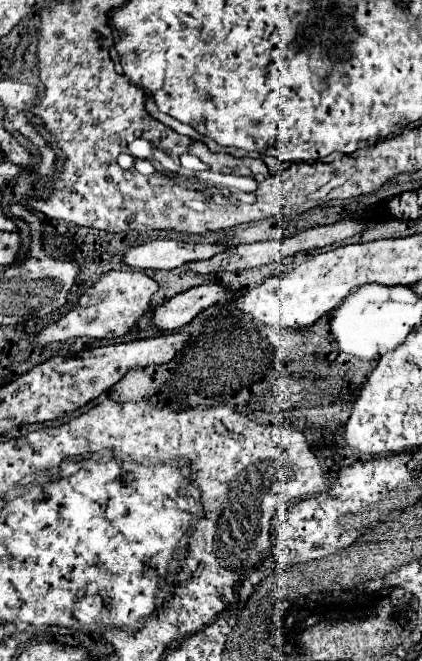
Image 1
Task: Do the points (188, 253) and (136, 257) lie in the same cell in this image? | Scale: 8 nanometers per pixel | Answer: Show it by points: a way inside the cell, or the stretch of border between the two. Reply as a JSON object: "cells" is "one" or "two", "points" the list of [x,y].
{"cells":"one","points":[[162,261]]}

